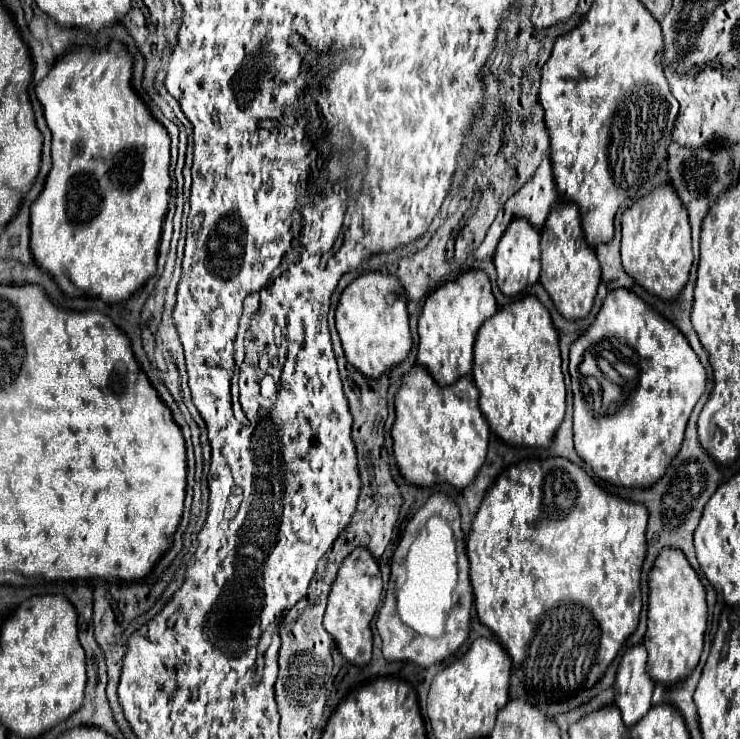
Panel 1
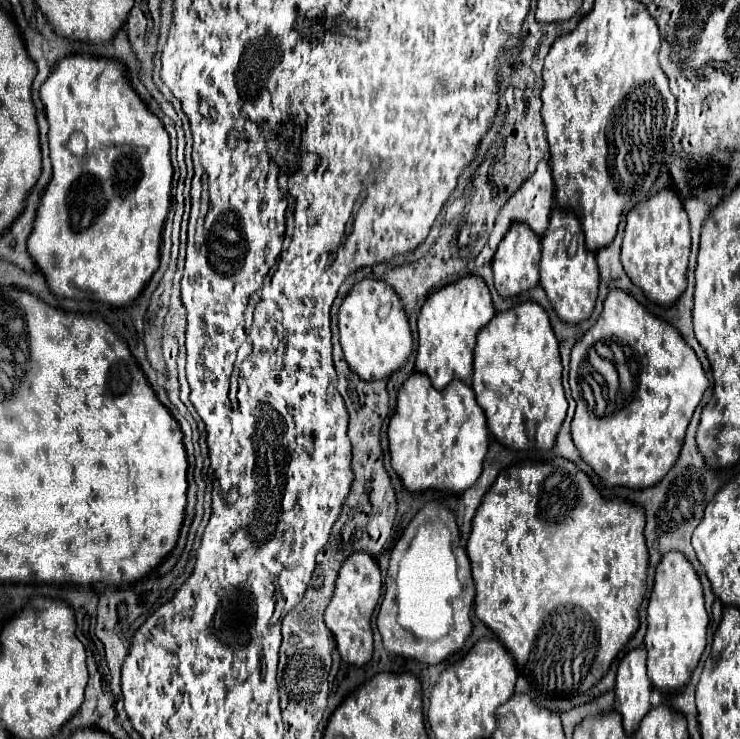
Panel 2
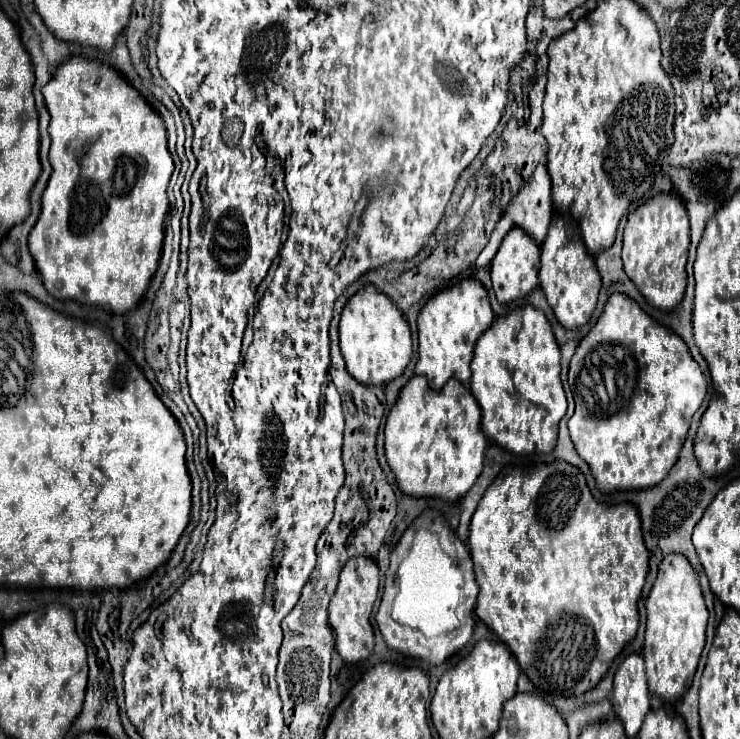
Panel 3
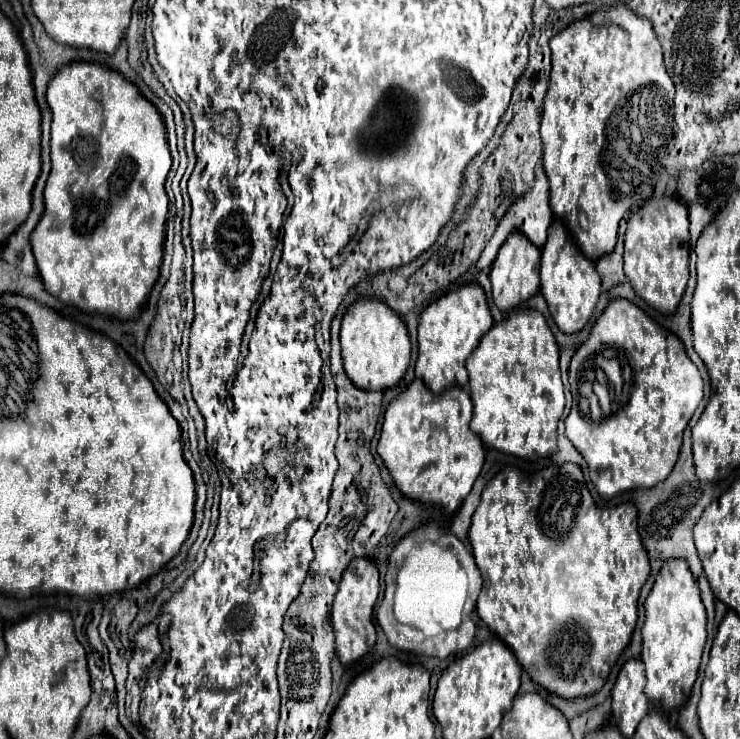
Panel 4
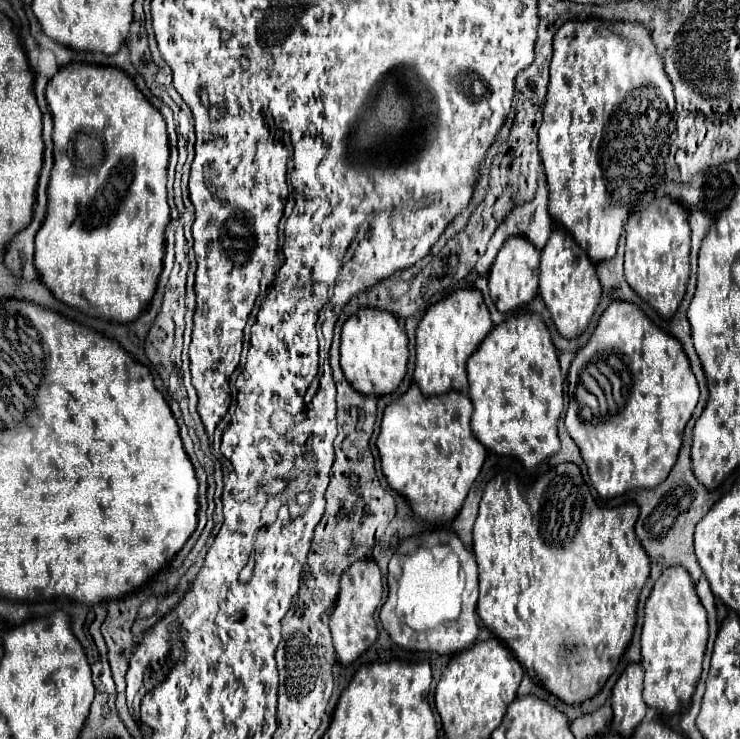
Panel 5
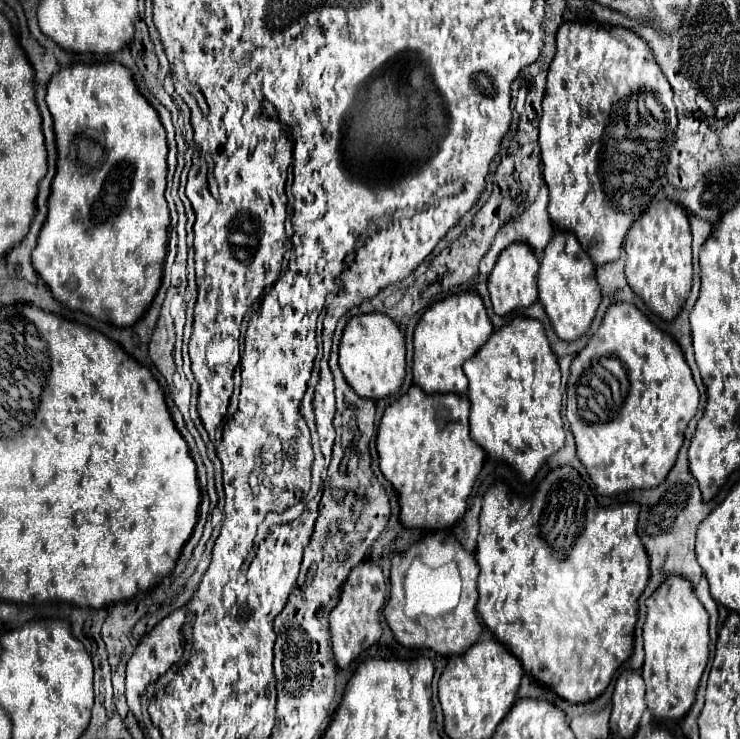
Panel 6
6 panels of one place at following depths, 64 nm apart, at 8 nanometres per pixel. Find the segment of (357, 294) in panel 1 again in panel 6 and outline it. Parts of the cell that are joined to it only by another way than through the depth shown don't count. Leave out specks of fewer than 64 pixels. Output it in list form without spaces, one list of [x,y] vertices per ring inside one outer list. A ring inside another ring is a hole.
[[[380,312],[354,316],[340,340],[340,368],[350,388],[362,398],[380,400],[396,394],[406,376],[406,346],[398,324]]]

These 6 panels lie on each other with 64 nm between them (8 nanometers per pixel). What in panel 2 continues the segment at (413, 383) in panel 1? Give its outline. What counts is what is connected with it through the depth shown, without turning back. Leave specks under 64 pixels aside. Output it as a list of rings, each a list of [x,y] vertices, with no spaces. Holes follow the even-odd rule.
[[[414,372],[398,392],[398,404],[394,416],[388,422],[388,442],[390,442],[390,462],[394,472],[400,476],[404,490],[424,492],[442,490],[450,494],[462,494],[468,490],[482,474],[482,462],[488,450],[488,428],[486,416],[476,402],[474,392],[462,380],[452,380],[450,388],[436,390],[428,376]]]

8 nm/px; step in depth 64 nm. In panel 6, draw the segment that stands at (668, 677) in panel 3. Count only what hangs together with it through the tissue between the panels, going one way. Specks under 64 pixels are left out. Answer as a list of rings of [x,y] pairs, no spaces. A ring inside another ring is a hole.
[[[670,576],[648,600],[644,624],[646,706],[656,720],[680,720],[696,700],[696,690],[708,662],[708,612],[682,576]]]

